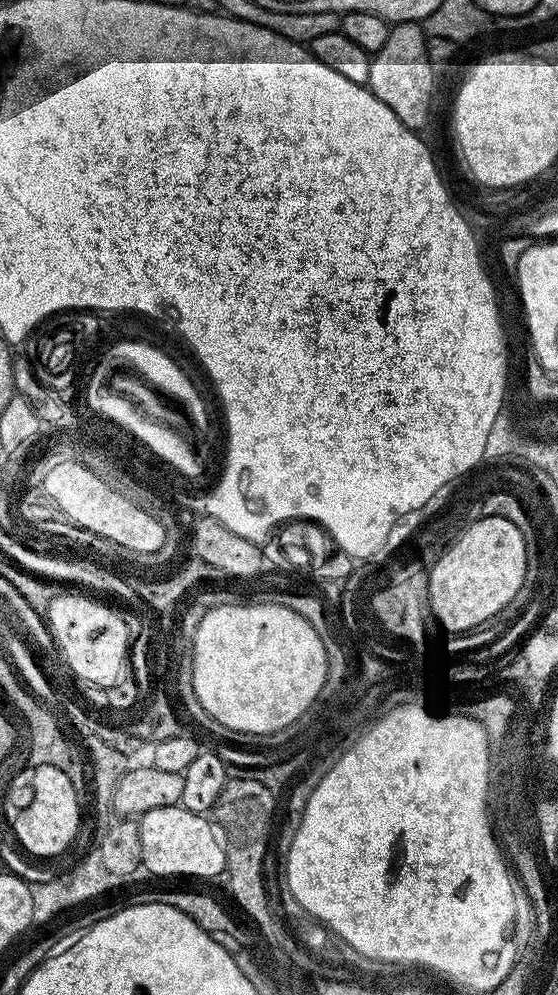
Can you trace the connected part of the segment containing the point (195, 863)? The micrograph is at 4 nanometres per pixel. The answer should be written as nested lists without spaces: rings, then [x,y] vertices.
[[[171,804],[139,817],[141,865],[156,876],[216,876],[224,872],[224,841],[207,815]]]

